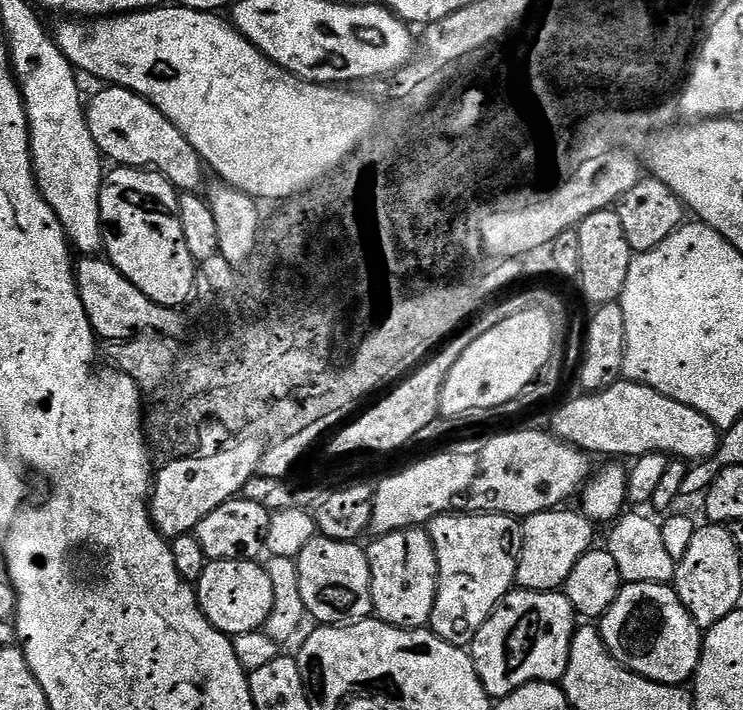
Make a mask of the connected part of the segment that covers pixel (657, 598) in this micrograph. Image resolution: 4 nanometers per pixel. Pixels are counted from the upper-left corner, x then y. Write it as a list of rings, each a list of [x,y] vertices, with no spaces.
[[[654,581],[625,583],[620,589],[618,598],[614,598],[614,606],[606,610],[606,614],[598,621],[600,636],[610,650],[610,654],[623,668],[634,674],[645,676],[656,684],[684,686],[695,677],[696,668],[700,665],[700,649],[702,647],[702,630],[694,622],[692,615],[682,606],[675,587],[671,583]]]

